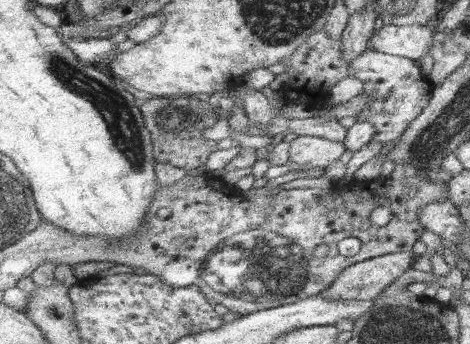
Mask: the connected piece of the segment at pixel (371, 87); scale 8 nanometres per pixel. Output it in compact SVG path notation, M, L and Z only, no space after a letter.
M371 49L350 63L349 75L365 82L363 93L373 98L371 105L355 116L355 121L375 125L377 131L373 135L373 140L379 141L382 145L397 137L401 138L405 129L408 129L409 125L424 112L433 99L433 92L436 89L429 77L423 75L418 62Z

